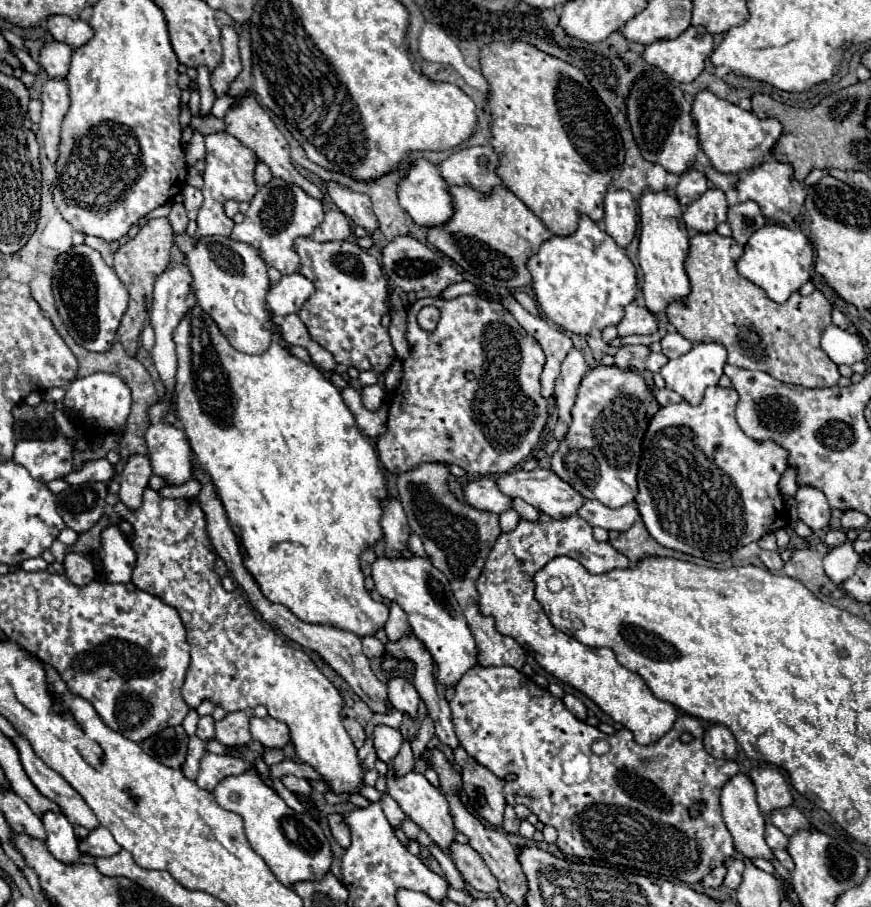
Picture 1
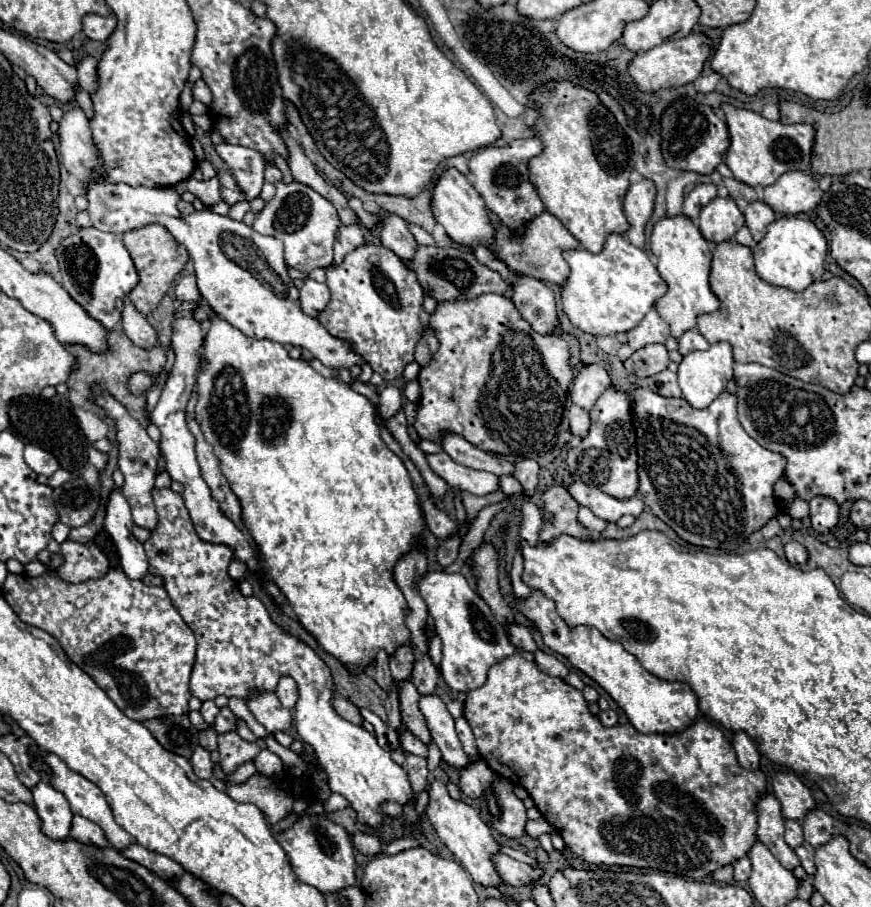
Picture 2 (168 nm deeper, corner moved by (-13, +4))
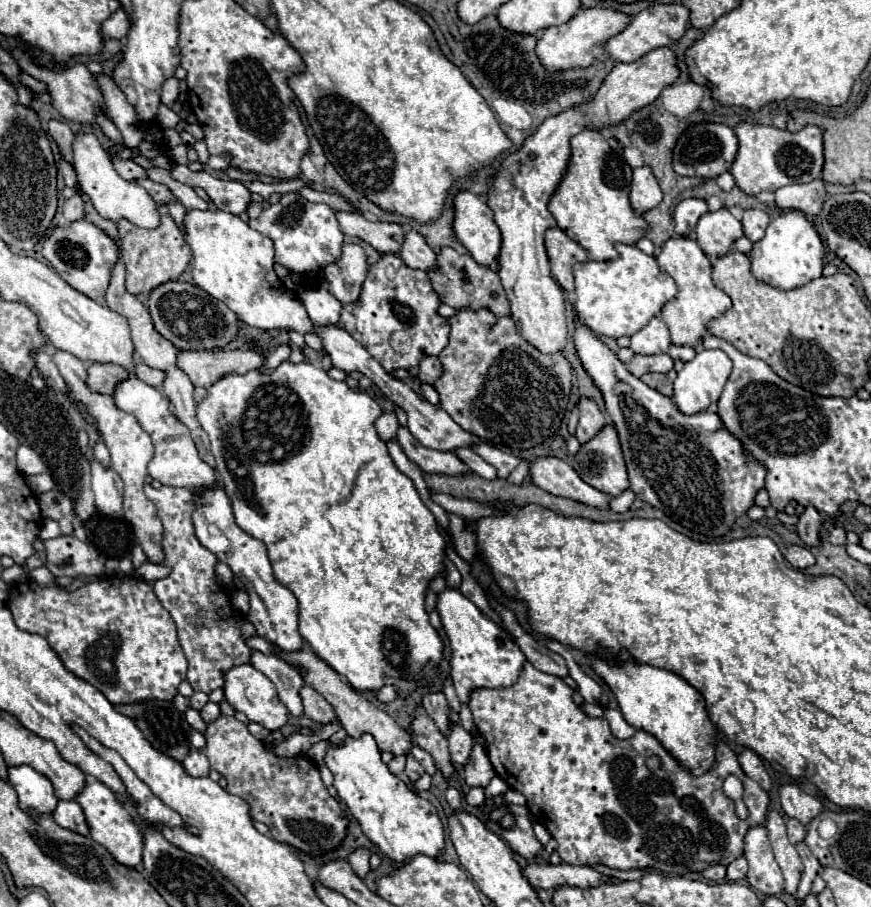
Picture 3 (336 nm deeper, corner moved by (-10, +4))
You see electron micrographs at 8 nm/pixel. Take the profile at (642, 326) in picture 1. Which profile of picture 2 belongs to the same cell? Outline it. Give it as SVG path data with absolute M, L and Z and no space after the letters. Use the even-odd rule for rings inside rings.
M649 310L649 314L639 322L637 328L633 328L631 332L627 332L629 336L629 346L634 351L647 346L647 344L655 344L655 342L665 342L669 338L669 324L653 310Z

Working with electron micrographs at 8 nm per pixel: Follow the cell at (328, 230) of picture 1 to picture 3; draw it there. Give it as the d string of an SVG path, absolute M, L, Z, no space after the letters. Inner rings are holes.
M344 242L342 258L338 258L338 262L332 262L330 266L326 266L326 270L322 270L320 286L334 294L342 304L354 302L360 294L366 270L368 262L362 246L356 242Z

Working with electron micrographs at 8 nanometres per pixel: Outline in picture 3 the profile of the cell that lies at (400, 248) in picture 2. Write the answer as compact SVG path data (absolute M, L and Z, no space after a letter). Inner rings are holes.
M412 228L404 232L404 242L400 246L398 256L402 258L402 262L406 262L406 266L418 268L418 270L430 270L434 266L434 262L436 262L434 250Z

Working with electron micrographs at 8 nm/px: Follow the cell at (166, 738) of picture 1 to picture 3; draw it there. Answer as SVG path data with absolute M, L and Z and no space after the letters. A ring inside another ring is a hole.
M148 700L140 704L116 706L116 710L132 718L156 750L172 756L178 762L182 762L190 752L192 728L172 702Z

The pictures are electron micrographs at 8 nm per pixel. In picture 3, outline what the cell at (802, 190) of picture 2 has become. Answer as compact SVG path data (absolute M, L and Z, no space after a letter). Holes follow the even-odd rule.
M816 178L814 182L808 184L782 186L774 192L774 196L776 206L782 210L800 210L804 214L818 214L828 194L824 190L824 182Z

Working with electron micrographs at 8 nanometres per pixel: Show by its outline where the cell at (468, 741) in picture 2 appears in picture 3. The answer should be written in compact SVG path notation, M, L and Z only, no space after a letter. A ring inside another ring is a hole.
M470 732L472 736L472 752L468 758L468 764L464 766L466 784L468 786L488 786L488 782L494 778L494 768L486 756L484 746L476 740L476 732Z

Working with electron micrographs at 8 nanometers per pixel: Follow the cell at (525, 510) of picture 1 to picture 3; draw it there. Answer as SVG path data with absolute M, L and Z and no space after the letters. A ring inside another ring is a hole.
M462 448L462 450L456 450L456 456L458 456L464 464L468 464L476 474L482 474L482 478L498 478L496 468L490 466L488 462L484 462L476 452Z

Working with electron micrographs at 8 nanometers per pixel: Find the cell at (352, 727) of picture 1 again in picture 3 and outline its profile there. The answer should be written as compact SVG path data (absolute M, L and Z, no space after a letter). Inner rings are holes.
M304 686L300 690L302 696L302 704L304 704L304 714L314 720L314 722L334 722L338 716L334 714L334 708L330 706L330 702L326 702L326 698L322 698L322 694L318 694L312 686Z

